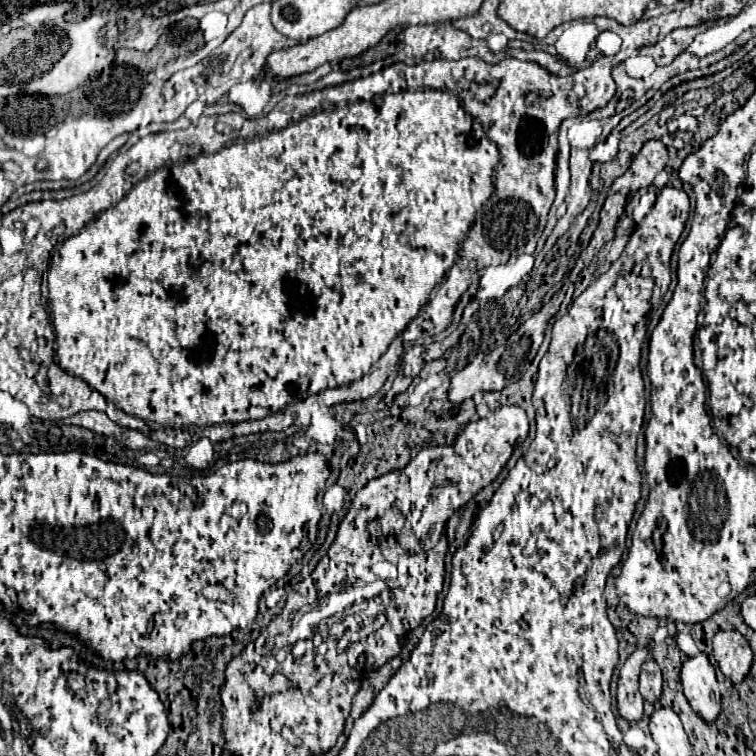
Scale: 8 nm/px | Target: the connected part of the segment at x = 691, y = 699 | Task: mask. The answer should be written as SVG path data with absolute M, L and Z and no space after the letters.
M699 654L699 656L695 656L683 664L681 684L683 684L685 698L691 704L691 708L695 710L695 714L699 714L705 722L715 722L719 712L721 712L721 694L719 694L719 684L715 678L715 668L709 664L707 654Z

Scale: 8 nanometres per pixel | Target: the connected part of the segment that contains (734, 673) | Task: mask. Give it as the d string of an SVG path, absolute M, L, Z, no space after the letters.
M737 630L715 634L713 656L723 676L729 678L733 684L739 684L745 680L753 662L749 642Z

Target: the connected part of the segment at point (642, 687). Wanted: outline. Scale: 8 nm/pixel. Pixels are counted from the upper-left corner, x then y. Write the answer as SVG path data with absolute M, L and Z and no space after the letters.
M649 658L643 664L641 676L639 676L639 692L651 704L655 704L661 696L661 670L653 658Z

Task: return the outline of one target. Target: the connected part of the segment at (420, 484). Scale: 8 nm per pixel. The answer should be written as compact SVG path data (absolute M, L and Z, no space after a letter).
M501 406L499 410L491 412L489 416L467 424L467 428L461 432L461 436L455 440L453 446L437 446L437 448L423 448L403 470L393 470L385 476L373 478L361 488L347 514L341 518L337 534L333 544L327 550L327 558L323 560L335 560L327 568L339 570L339 548L341 548L341 570L363 570L363 556L377 556L375 560L391 560L399 564L401 560L407 560L405 550L397 544L395 538L387 538L385 544L379 546L375 538L367 536L367 524L371 520L383 518L385 510L397 510L401 512L407 522L411 524L415 538L419 542L425 542L429 538L429 530L437 522L447 522L451 512L457 512L461 506L465 506L481 488L489 486L501 468L511 458L517 444L521 444L527 438L529 432L529 420L523 408L519 406Z

